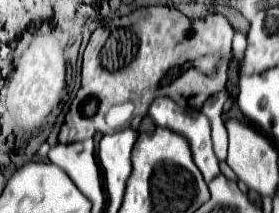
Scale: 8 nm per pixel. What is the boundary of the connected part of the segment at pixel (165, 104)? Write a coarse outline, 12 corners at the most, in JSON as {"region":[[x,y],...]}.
{"region":[[156,97],[146,117],[188,139],[206,181],[220,173],[200,111]]}

